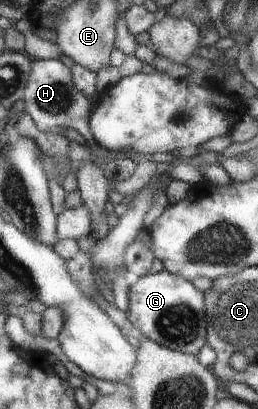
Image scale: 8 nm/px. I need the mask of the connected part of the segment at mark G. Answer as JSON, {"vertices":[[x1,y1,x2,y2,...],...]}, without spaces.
{"vertices":[[164,270,147,273,128,287,127,298,126,319,146,339,195,356,205,345,205,294,192,286,191,281]]}

